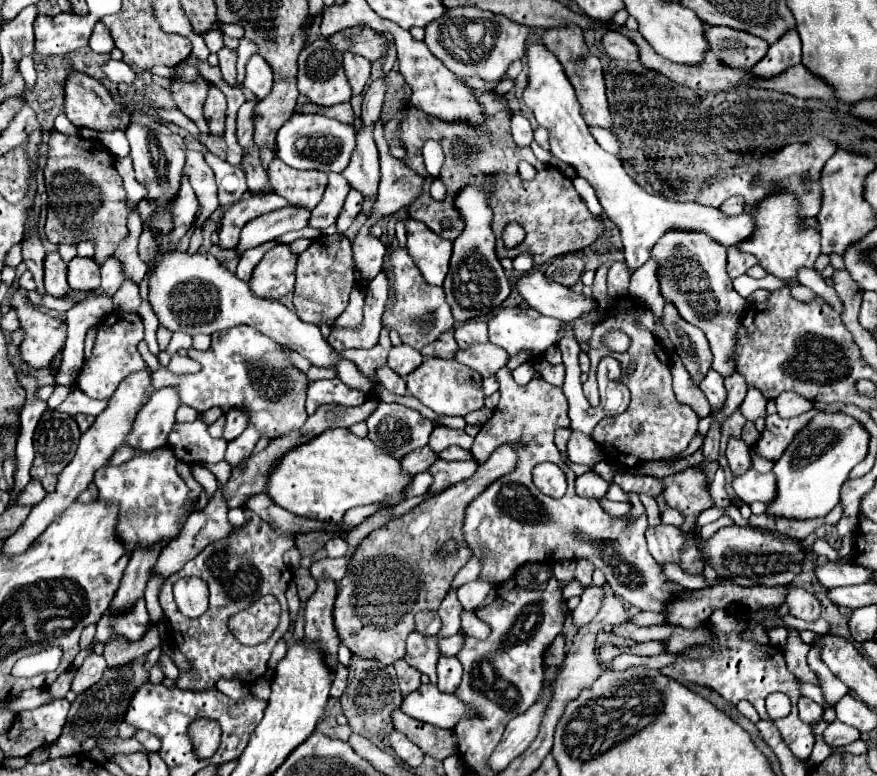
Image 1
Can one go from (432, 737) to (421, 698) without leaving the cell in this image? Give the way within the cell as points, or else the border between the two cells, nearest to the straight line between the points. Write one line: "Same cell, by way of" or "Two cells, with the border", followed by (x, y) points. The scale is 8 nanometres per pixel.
Two cells, with the border (399, 709), (415, 720), (433, 724), (433, 726), (439, 728), (452, 729)

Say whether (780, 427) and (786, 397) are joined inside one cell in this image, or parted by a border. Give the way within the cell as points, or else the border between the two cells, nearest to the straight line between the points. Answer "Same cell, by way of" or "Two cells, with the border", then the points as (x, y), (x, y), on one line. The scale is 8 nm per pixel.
Two cells, with the border (777, 414), (783, 418), (792, 418), (811, 410), (813, 407)

